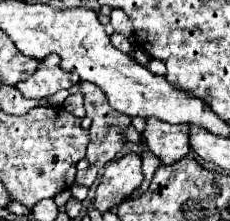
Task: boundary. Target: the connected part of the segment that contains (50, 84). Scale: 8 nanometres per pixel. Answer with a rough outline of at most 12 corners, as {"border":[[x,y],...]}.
{"border":[[51,54],[33,76],[17,84],[25,98],[51,96],[69,90],[79,76],[59,68]]}

